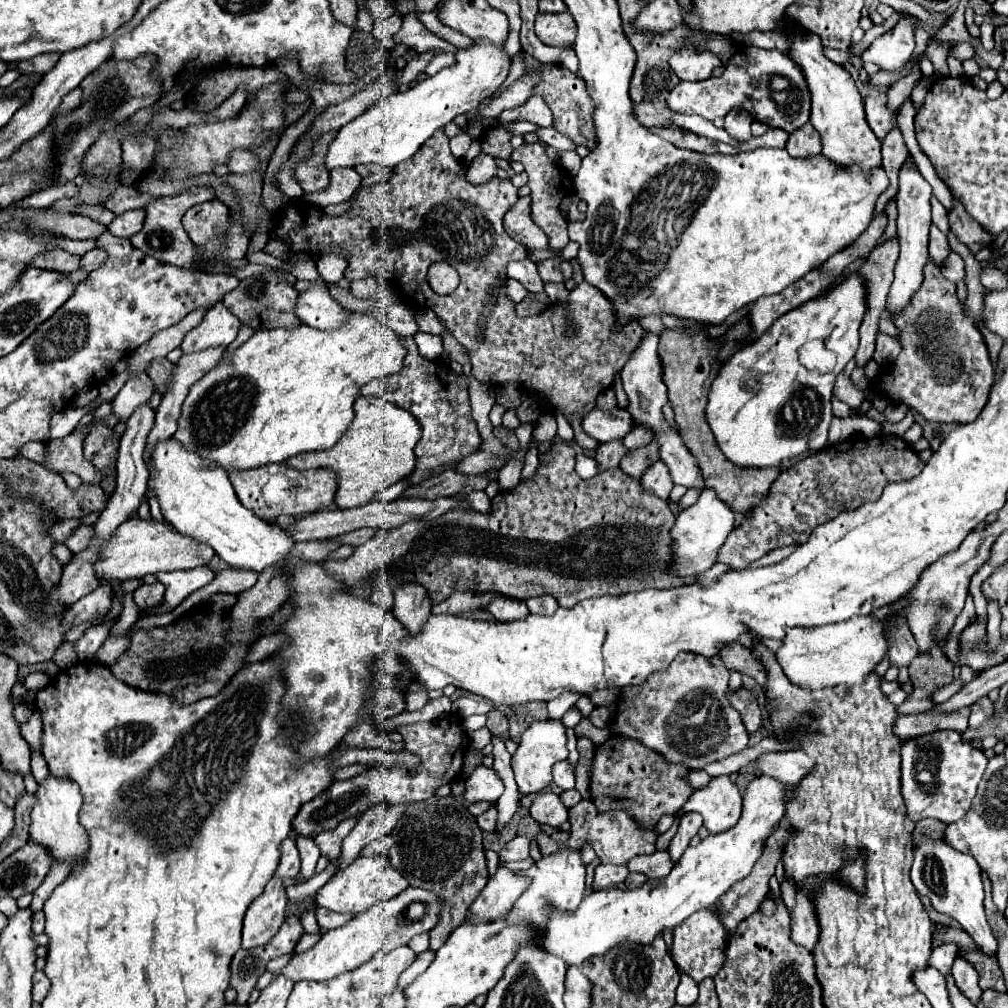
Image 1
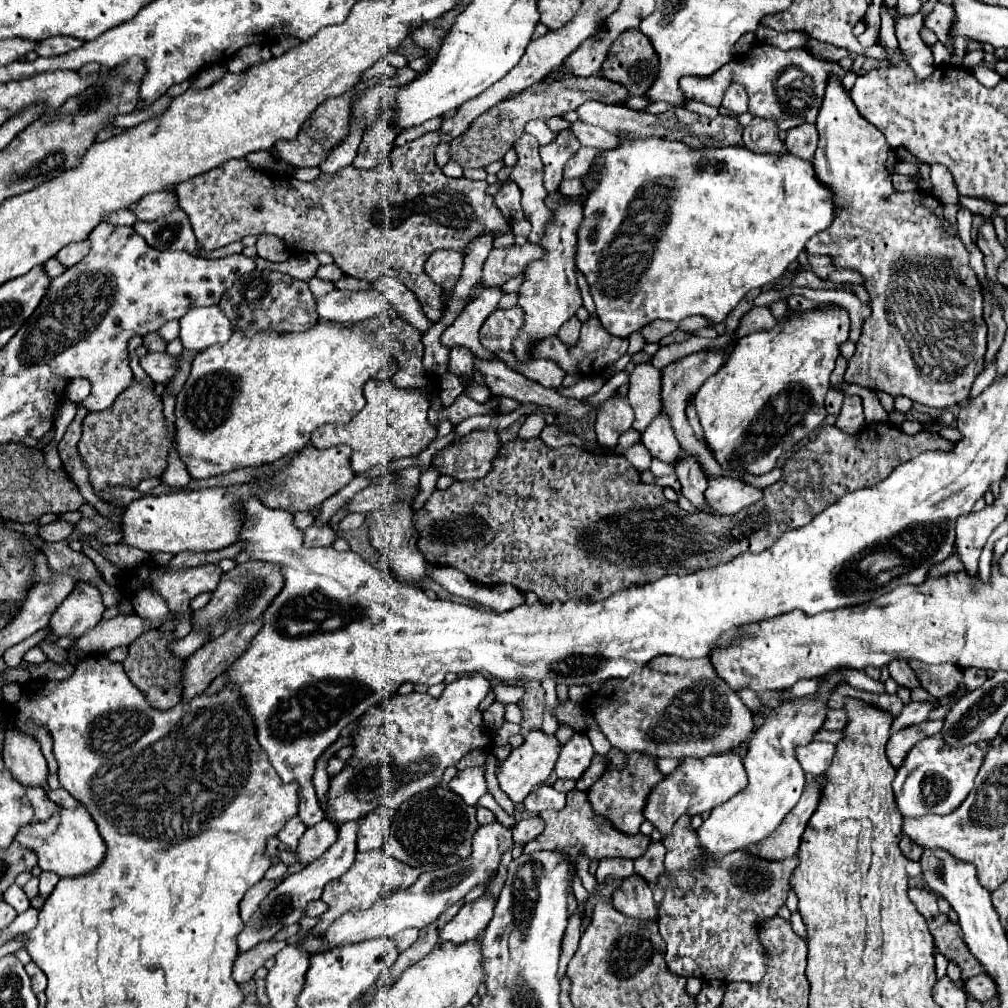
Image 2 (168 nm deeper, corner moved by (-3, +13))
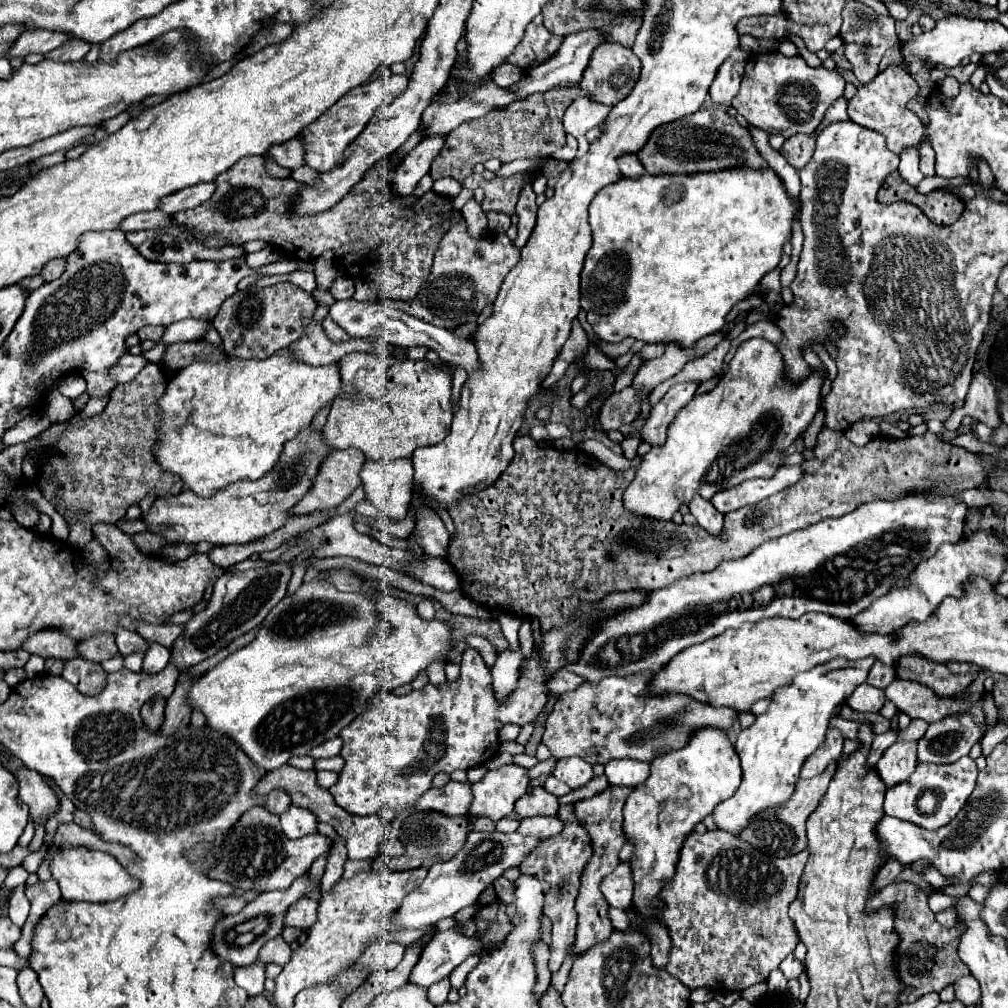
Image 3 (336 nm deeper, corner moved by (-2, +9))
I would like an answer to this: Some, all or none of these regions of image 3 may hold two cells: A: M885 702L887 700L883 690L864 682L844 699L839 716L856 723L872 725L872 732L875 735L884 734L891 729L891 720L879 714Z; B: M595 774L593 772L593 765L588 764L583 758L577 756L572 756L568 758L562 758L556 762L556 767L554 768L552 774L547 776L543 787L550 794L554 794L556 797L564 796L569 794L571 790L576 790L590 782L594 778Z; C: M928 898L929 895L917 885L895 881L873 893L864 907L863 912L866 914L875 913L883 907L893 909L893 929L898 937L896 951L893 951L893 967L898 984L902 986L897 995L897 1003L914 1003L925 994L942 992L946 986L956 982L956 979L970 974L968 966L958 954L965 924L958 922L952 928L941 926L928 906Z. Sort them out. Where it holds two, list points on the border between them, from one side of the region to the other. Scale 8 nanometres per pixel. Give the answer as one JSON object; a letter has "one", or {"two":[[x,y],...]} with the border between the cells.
{"A":{"two":[[842,704],[860,712],[878,712]]},"B":{"two":[[552,774],[562,781],[571,789]]},"C":"one"}

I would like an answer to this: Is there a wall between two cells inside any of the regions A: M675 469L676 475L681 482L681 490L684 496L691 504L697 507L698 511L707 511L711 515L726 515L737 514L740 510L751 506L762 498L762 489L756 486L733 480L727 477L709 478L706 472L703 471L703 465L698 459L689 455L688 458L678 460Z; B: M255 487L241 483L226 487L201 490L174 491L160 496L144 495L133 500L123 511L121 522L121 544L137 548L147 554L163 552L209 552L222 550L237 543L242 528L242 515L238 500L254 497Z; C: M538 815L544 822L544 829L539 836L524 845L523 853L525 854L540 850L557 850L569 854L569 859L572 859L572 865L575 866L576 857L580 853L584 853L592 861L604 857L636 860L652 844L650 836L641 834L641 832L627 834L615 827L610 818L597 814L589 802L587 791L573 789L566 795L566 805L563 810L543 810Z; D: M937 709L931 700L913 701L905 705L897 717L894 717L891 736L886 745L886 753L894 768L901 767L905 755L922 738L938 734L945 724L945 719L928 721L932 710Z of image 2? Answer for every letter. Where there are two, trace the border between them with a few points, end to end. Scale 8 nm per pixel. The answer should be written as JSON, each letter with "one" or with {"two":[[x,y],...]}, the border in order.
{"A":{"two":[[709,478],[703,492],[704,506],[707,510]]},"B":"one","C":"one","D":{"two":[[927,721],[921,720],[912,725],[905,725],[892,733]]}}

